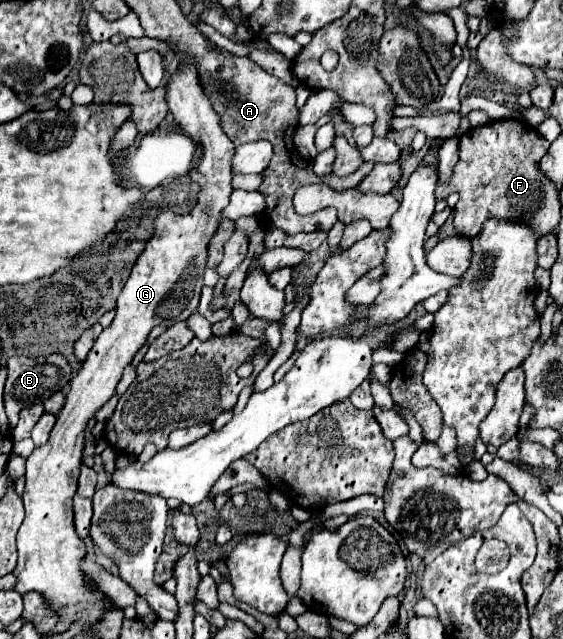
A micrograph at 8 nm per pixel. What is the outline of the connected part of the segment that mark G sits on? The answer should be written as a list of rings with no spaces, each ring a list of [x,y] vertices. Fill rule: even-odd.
[[[176,68],[174,72],[166,74],[166,102],[184,134],[194,138],[204,148],[200,164],[190,170],[190,178],[200,184],[198,204],[186,216],[178,216],[174,212],[170,214],[170,210],[160,212],[156,220],[156,232],[146,244],[142,256],[138,256],[132,274],[118,296],[116,318],[108,328],[102,330],[88,358],[82,362],[82,368],[70,382],[66,404],[58,414],[48,444],[34,448],[26,460],[26,490],[22,496],[26,516],[16,536],[16,590],[20,594],[30,590],[40,592],[44,600],[60,612],[60,618],[68,618],[70,622],[98,622],[102,618],[102,610],[106,610],[110,604],[100,590],[90,588],[90,584],[84,580],[84,572],[78,568],[78,562],[86,554],[86,546],[74,530],[72,496],[78,486],[86,424],[114,396],[124,368],[144,346],[150,330],[158,324],[172,326],[196,312],[204,284],[208,242],[224,218],[222,212],[228,206],[228,194],[232,192],[230,156],[234,156],[234,144],[222,132],[218,114],[214,108],[210,108],[210,100],[206,100],[206,94],[202,94],[202,84],[198,84],[198,76],[194,76],[190,68]]]

